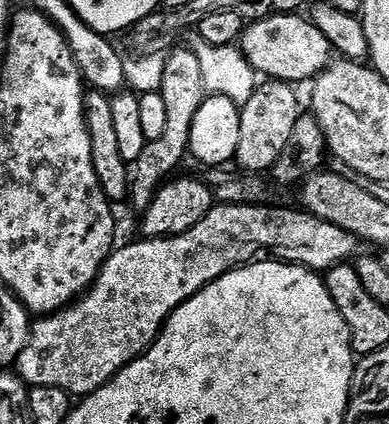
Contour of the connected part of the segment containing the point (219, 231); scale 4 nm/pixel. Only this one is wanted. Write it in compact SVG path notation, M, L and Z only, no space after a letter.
M274 203L264 205L215 204L214 208L208 211L208 215L204 215L204 219L200 219L200 223L196 223L196 227L192 227L180 235L176 235L175 237L138 239L135 245L126 245L123 249L121 247L115 248L110 256L106 258L106 262L102 264L102 269L98 272L98 278L95 279L94 284L74 304L66 306L65 310L61 313L39 316L31 324L30 338L24 347L24 351L20 351L16 362L16 372L31 387L35 385L39 385L40 387L60 387L66 390L71 398L81 399L88 397L91 393L95 393L100 386L107 385L125 365L132 364L137 357L142 356L153 345L154 340L157 339L159 333L162 331L162 326L170 318L170 314L174 313L192 295L200 292L205 285L211 285L213 281L220 279L225 273L230 273L234 269L241 269L243 265L251 264L259 259L285 261L291 265L303 265L306 269L329 271L337 267L337 265L347 264L359 252L359 250L357 251L358 248L360 248L358 238L353 237L348 231L344 231L344 227L336 227L336 223L328 223L324 219L320 219L316 215L307 213L298 207L295 207L295 209L277 209Z

